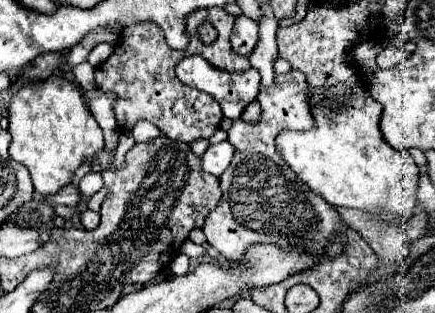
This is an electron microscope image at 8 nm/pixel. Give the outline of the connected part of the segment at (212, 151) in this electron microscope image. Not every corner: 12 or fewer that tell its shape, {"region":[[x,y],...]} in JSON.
{"region":[[225,140],[203,154],[203,170],[221,176],[235,148]]}

